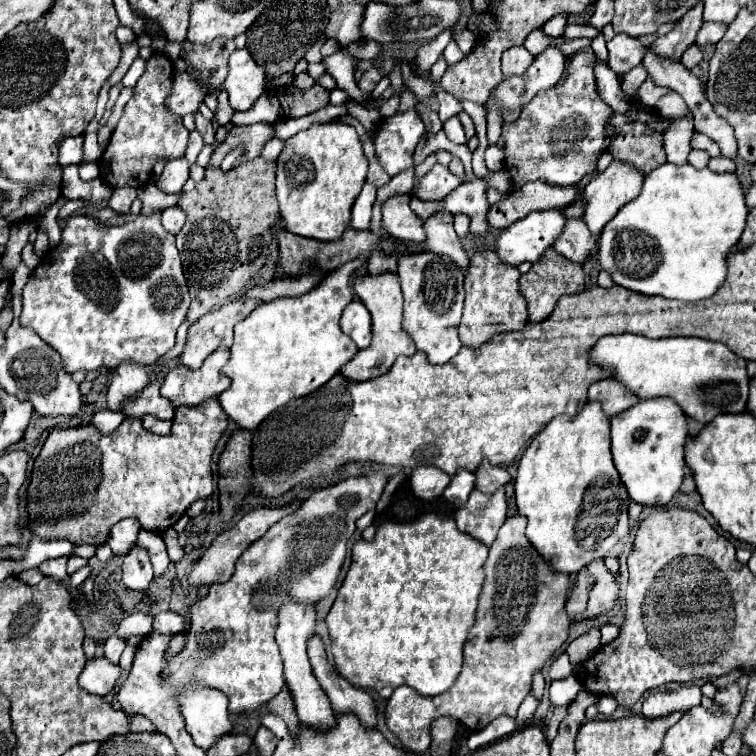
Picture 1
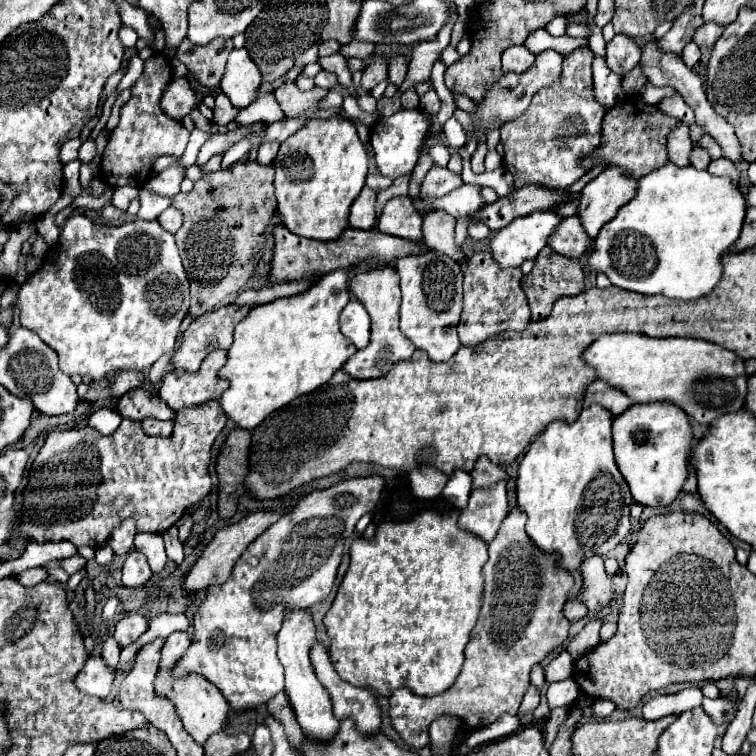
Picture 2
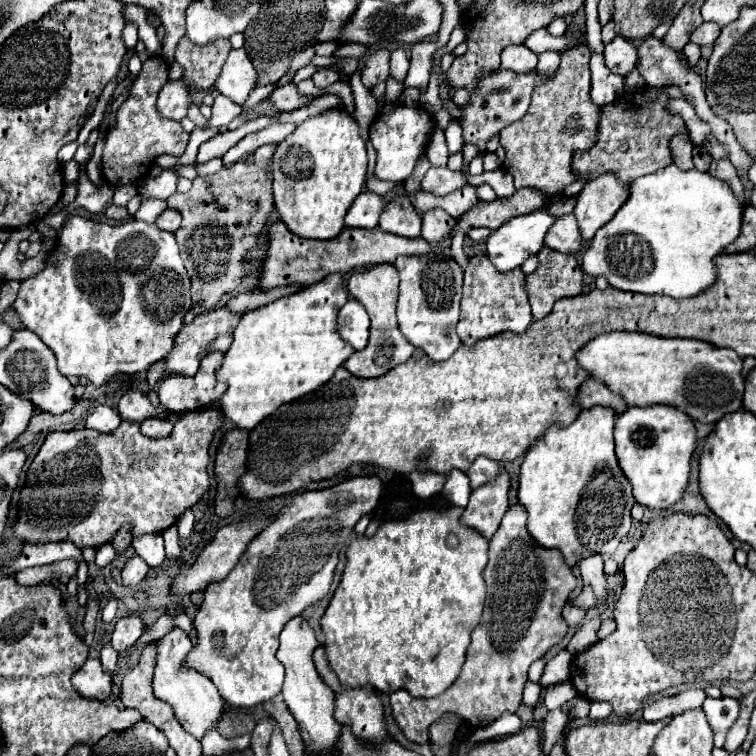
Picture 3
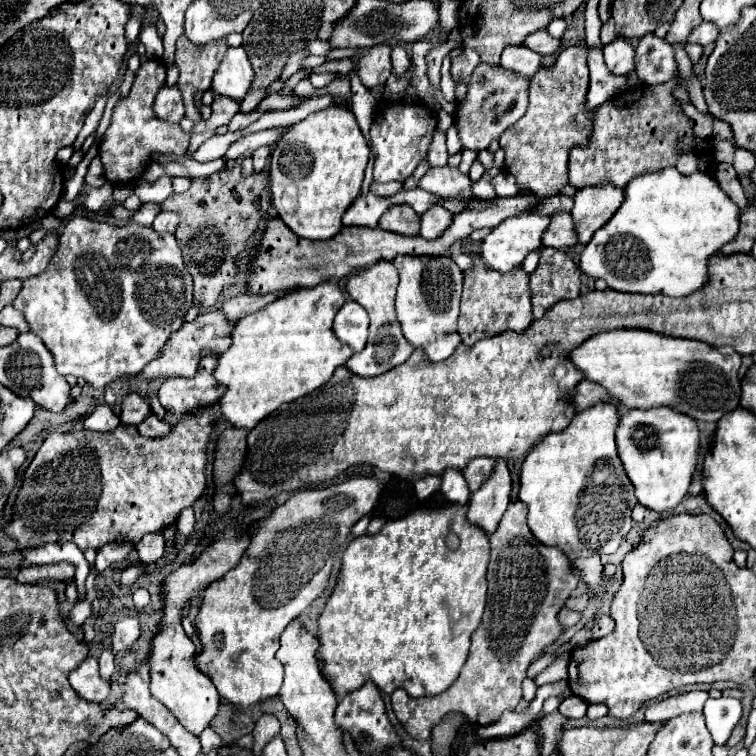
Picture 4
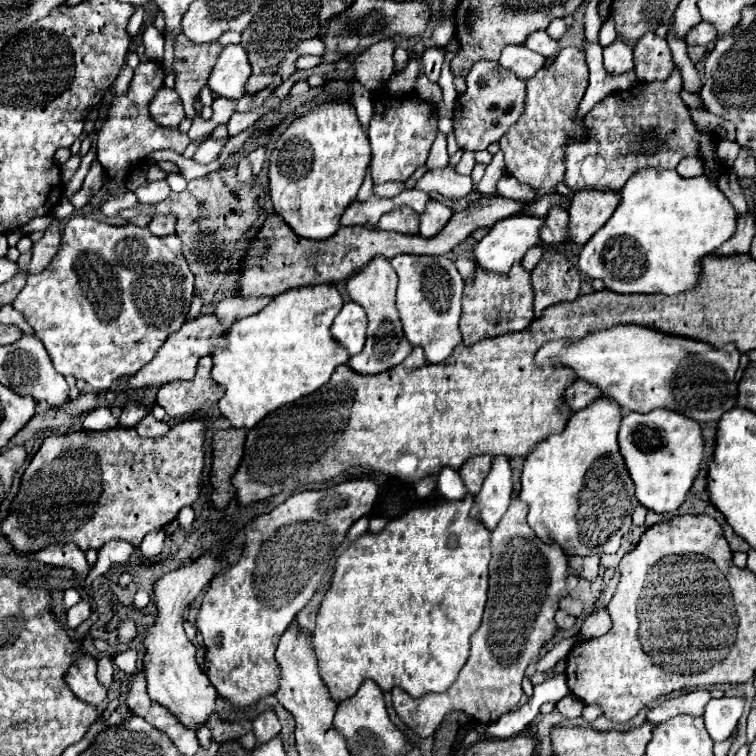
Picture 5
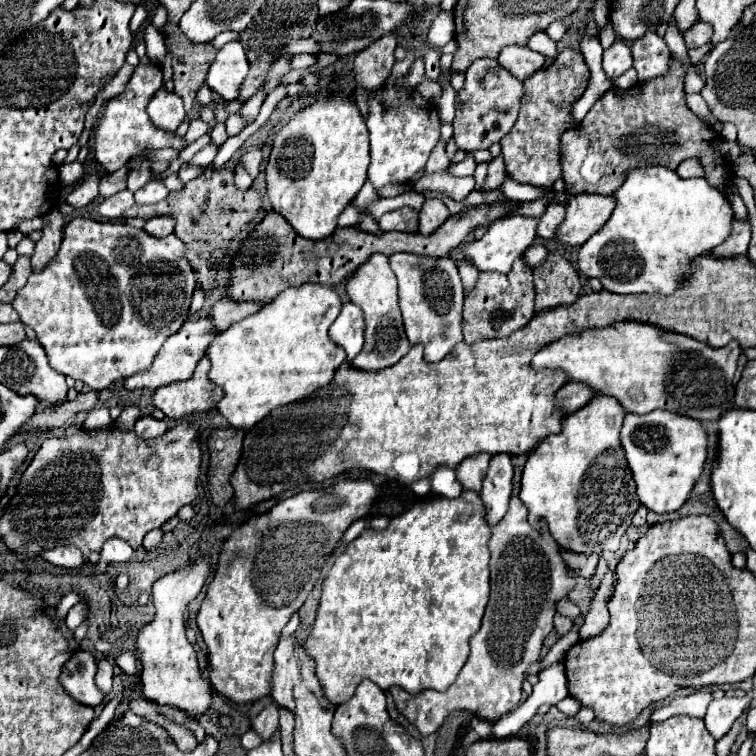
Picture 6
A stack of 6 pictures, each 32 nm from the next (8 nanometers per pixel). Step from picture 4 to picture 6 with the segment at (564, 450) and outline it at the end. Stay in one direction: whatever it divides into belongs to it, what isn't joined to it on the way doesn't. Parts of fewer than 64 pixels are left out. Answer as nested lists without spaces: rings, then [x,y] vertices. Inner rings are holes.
[[[598,394],[584,408],[576,410],[562,422],[560,434],[550,434],[544,438],[536,450],[532,450],[526,458],[522,472],[522,490],[520,500],[528,506],[528,522],[536,528],[540,520],[546,522],[550,536],[568,552],[578,554],[600,554],[604,550],[616,552],[620,546],[620,538],[632,524],[632,516],[640,506],[636,496],[636,484],[632,480],[632,472],[628,472],[628,464],[624,460],[624,452],[620,448],[620,428],[624,420],[624,408],[612,400],[612,396]]]

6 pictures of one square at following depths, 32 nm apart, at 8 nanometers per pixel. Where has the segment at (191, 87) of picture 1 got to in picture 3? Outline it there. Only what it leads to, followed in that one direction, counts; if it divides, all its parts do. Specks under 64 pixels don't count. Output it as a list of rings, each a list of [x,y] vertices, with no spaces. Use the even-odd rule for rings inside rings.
[[[184,80],[168,82],[158,96],[158,112],[170,120],[182,120],[190,106],[190,92],[184,86]]]

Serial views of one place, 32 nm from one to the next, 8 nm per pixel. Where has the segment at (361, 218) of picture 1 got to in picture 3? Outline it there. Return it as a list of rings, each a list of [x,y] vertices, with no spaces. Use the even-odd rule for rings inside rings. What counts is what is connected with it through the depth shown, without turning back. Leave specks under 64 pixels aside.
[[[364,190],[358,194],[354,204],[350,206],[346,214],[346,224],[352,228],[376,228],[384,206],[386,202],[382,202],[378,194]]]

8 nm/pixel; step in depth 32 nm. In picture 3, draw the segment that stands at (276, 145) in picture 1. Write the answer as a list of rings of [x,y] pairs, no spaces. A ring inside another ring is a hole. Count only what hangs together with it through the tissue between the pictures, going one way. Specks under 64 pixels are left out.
[[[266,144],[266,146],[260,146],[258,150],[256,150],[256,154],[254,154],[254,164],[256,166],[266,166],[270,160],[272,160],[272,156],[274,156],[274,152],[276,152],[276,146],[274,144]]]

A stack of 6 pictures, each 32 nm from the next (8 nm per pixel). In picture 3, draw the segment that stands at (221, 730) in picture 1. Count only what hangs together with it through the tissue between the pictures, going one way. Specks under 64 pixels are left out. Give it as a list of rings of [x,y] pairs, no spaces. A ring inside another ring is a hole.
[[[174,628],[168,636],[164,636],[158,642],[158,660],[156,660],[152,688],[154,688],[156,698],[168,702],[174,708],[176,718],[180,720],[184,730],[190,732],[196,740],[202,740],[202,736],[208,730],[214,730],[218,726],[218,720],[222,718],[222,714],[226,710],[226,702],[206,676],[182,666],[182,660],[190,652],[190,648],[192,648],[192,642],[190,642],[188,634],[180,628]]]

